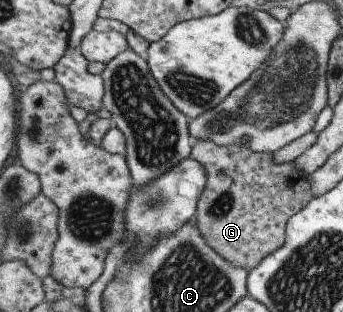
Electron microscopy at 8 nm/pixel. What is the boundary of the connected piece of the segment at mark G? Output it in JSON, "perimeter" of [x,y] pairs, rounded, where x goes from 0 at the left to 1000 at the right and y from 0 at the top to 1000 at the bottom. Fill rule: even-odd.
{"perimeter":[[[569,449],[554,500],[583,516],[606,567],[601,603],[574,660],[571,718],[621,798],[630,798],[671,846],[720,862],[723,872],[741,865],[773,821],[822,788],[831,776],[831,728],[840,721],[840,705],[910,635],[910,596],[889,567],[878,564],[863,526],[845,519],[810,529],[790,494],[752,490],[697,462],[641,471],[612,449]],[[741,603],[752,603],[752,692],[735,692],[735,673],[741,673],[735,628],[746,615]]]}

